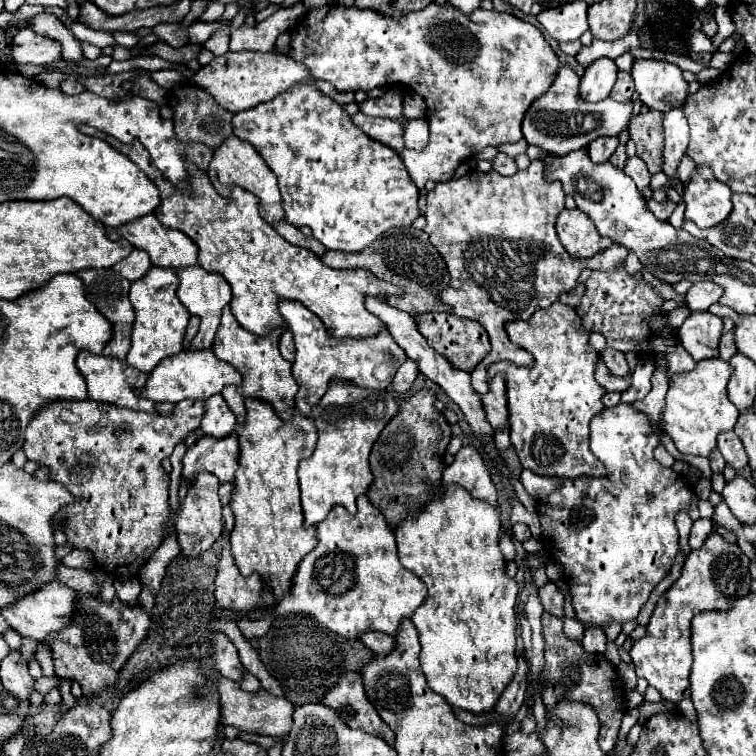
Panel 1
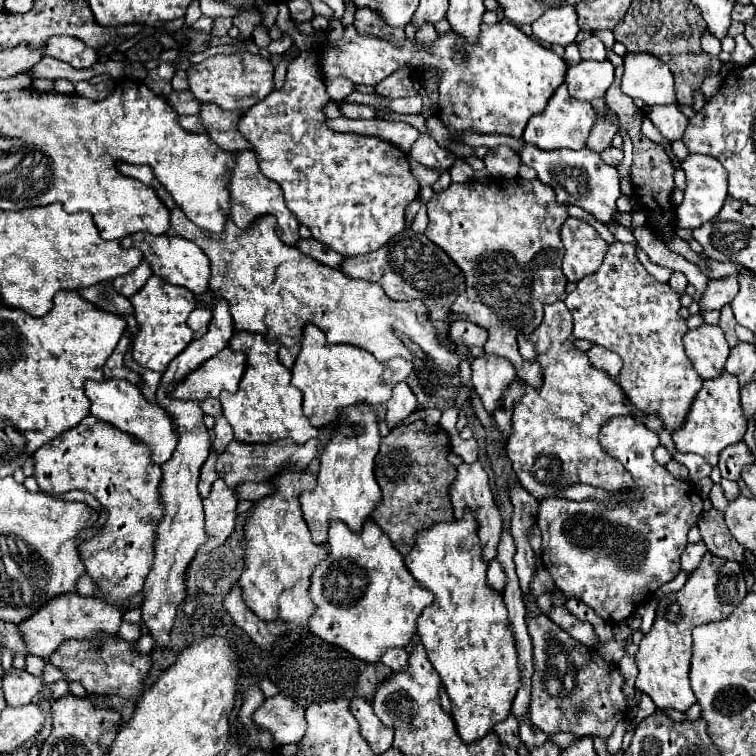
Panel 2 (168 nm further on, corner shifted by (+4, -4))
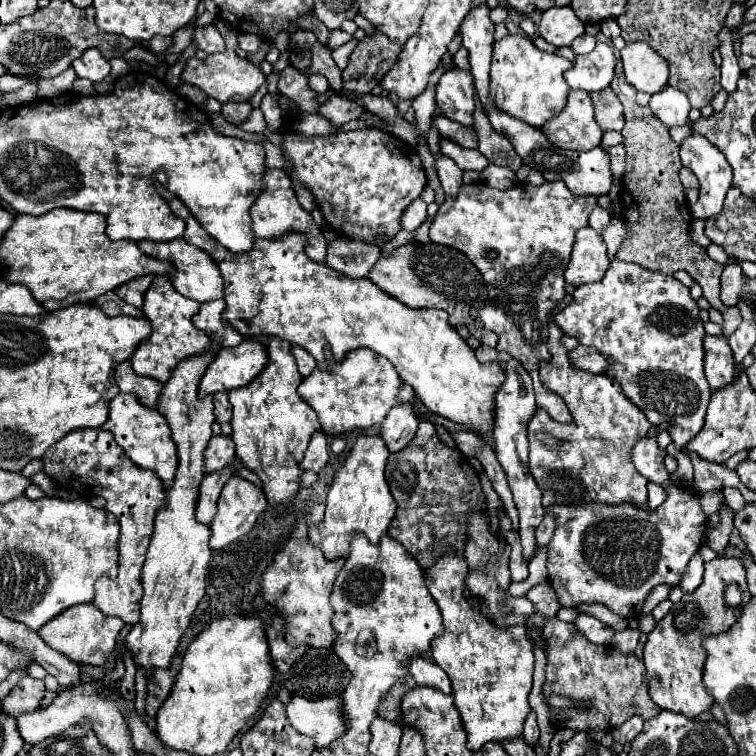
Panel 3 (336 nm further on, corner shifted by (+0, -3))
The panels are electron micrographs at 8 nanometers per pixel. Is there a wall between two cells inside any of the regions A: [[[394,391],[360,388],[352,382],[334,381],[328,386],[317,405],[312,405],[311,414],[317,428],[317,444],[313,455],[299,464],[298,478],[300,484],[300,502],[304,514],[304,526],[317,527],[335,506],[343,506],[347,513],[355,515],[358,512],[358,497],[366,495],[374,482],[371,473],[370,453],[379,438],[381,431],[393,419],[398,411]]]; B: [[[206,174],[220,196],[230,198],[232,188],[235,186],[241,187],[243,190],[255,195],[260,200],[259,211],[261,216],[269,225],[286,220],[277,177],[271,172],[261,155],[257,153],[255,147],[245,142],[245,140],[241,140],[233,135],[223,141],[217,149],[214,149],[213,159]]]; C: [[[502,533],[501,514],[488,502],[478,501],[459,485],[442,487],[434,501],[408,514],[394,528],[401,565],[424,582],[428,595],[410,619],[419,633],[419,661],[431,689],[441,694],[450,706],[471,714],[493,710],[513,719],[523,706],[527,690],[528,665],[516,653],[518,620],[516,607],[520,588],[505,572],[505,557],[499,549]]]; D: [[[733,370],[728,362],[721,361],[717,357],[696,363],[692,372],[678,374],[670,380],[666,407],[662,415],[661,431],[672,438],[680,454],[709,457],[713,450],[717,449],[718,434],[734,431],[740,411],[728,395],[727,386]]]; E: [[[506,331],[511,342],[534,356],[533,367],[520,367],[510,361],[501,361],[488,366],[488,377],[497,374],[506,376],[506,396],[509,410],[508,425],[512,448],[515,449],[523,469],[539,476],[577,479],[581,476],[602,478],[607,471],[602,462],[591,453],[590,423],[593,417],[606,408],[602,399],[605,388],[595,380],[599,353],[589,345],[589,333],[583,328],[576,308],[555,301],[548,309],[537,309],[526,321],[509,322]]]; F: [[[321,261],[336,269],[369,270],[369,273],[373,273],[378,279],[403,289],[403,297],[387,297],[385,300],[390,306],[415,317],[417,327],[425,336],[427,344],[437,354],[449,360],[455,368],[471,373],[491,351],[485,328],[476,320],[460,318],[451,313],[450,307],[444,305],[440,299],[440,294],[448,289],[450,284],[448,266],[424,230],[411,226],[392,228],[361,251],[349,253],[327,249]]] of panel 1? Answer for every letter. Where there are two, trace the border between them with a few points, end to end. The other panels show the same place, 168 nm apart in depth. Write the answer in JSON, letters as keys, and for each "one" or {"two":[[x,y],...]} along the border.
{"A":"one","B":"one","C":{"two":[[519,655],[513,677],[496,701],[494,709]]},"D":"one","E":"one","F":{"two":[[450,312],[444,310],[428,311],[414,316]]}}

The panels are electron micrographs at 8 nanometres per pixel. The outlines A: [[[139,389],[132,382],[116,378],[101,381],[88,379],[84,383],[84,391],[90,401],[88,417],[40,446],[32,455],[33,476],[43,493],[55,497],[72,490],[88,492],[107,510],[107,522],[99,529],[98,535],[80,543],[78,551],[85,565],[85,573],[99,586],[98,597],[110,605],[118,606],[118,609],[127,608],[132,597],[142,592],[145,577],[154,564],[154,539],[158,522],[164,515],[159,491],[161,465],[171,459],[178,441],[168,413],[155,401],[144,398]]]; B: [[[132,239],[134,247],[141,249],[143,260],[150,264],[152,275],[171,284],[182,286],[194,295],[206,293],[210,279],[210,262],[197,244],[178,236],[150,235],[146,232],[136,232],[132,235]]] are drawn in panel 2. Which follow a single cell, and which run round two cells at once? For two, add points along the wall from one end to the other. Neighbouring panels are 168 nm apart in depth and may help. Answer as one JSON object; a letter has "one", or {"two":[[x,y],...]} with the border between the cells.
{"A":{"two":[[90,413],[99,420],[111,424],[139,440],[149,450],[150,459],[160,465]]},"B":"one"}

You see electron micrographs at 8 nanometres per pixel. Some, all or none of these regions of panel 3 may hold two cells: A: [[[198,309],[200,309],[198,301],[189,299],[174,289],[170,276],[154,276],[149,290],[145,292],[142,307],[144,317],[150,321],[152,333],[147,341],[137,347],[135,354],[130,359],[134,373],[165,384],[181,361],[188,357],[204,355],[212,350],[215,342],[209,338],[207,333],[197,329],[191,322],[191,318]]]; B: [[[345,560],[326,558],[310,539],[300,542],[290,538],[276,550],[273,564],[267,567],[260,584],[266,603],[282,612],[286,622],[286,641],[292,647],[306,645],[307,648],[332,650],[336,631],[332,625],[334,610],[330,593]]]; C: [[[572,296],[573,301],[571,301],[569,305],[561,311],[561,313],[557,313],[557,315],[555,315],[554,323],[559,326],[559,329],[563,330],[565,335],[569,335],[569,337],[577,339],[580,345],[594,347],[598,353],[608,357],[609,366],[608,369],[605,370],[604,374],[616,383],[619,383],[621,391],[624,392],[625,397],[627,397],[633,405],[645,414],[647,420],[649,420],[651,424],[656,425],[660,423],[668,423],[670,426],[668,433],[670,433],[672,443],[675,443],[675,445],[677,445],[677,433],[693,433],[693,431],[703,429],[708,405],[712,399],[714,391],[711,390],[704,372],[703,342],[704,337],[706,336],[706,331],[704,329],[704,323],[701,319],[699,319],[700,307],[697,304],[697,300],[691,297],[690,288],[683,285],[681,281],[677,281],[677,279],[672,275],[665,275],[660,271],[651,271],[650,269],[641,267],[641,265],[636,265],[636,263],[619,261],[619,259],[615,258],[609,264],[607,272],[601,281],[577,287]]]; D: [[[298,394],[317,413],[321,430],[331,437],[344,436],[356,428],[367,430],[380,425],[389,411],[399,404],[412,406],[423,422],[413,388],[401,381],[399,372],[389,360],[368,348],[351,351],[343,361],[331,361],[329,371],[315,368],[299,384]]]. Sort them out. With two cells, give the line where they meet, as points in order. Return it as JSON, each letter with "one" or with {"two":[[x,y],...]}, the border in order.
{"A":"one","B":"one","C":"one","D":"one"}

